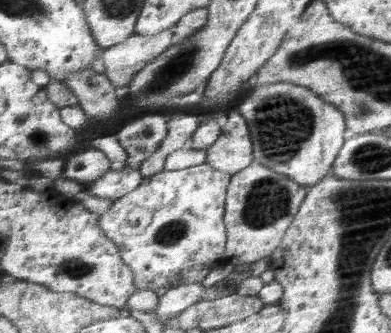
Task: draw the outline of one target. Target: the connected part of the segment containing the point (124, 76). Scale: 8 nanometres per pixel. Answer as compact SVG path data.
M174 28L156 35L136 34L125 43L108 48L104 54L106 75L124 90L143 69L174 47Z

